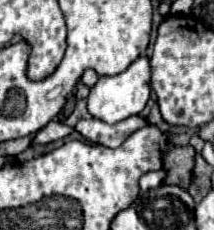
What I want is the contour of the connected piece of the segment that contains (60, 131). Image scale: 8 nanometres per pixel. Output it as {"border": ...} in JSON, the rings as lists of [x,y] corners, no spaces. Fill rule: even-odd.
{"border":[[[50,121],[44,129],[40,129],[32,141],[32,145],[44,145],[44,143],[52,143],[56,139],[62,139],[66,135],[70,135],[74,129],[64,125],[64,123],[56,123],[56,121]]]}

